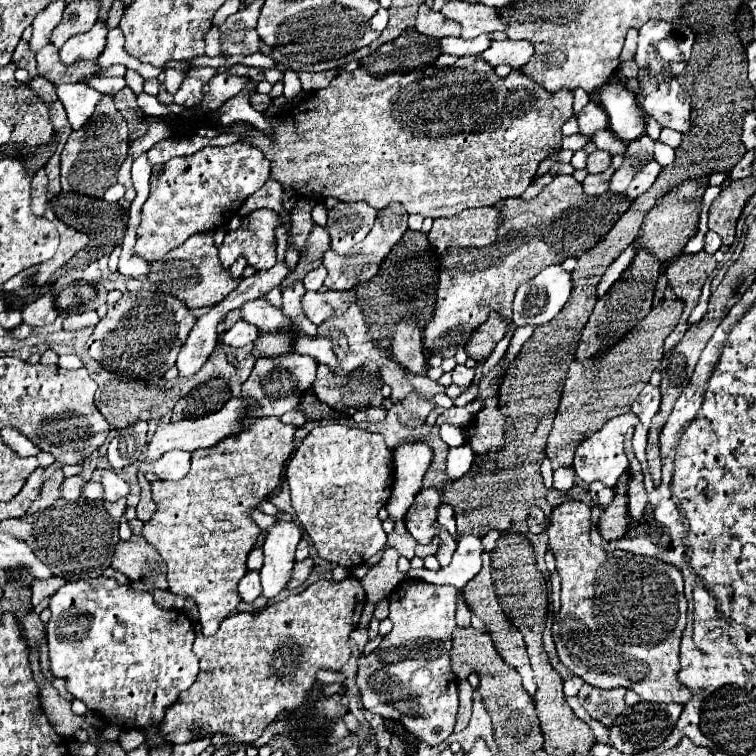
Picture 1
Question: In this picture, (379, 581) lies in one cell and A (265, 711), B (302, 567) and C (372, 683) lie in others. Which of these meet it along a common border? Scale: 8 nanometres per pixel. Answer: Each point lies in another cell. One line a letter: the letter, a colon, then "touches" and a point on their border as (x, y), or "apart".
A: touches (363, 591)
B: apart
C: touches (393, 590)

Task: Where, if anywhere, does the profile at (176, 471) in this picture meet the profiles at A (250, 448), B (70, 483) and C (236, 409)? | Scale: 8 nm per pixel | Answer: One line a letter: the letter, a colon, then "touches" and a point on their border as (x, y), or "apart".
A: touches (183, 476)
B: apart
C: touches (165, 453)

